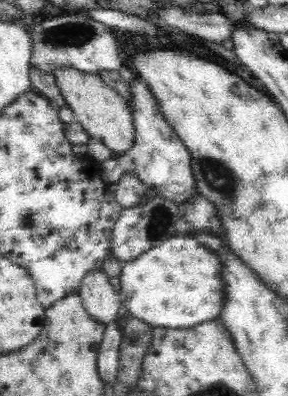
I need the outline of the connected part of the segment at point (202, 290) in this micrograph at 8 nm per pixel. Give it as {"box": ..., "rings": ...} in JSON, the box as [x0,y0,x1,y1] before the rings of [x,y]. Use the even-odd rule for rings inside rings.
{"box":[119,233,226,329],"rings":[[[193,233],[163,238],[135,261],[122,266],[119,276],[122,308],[152,328],[186,329],[218,319],[226,300],[225,262]]]}

